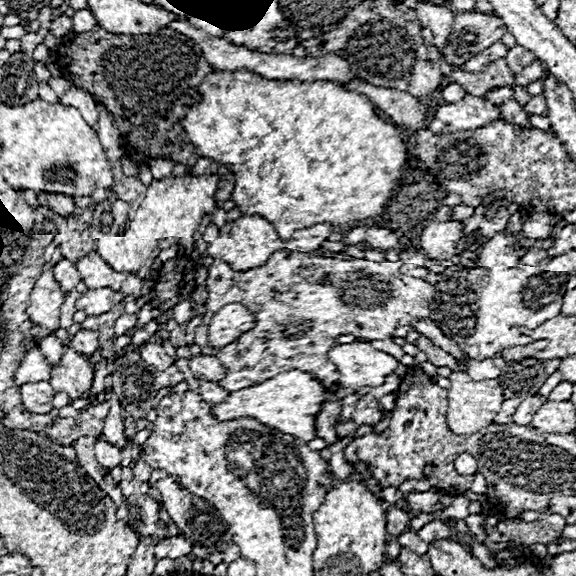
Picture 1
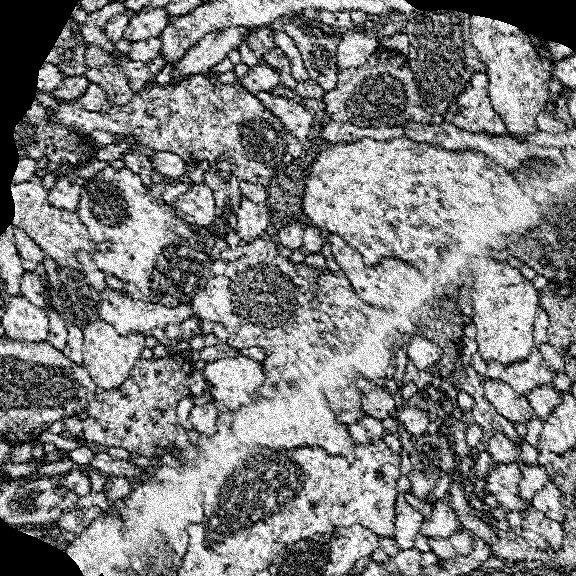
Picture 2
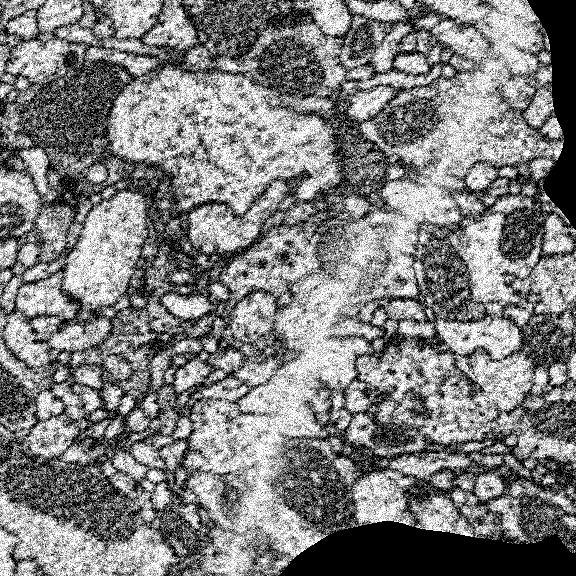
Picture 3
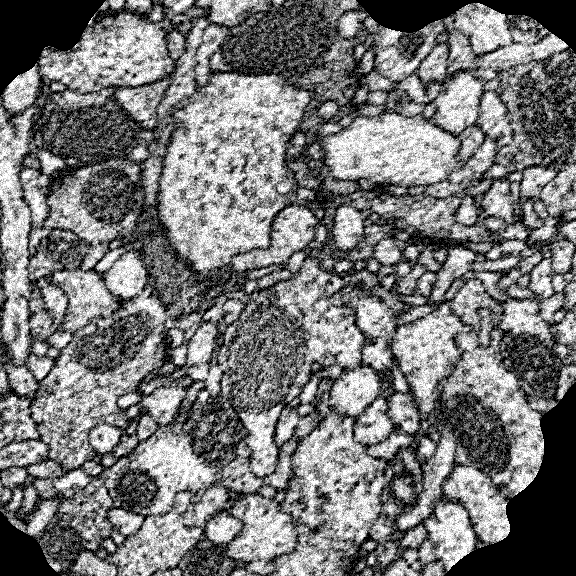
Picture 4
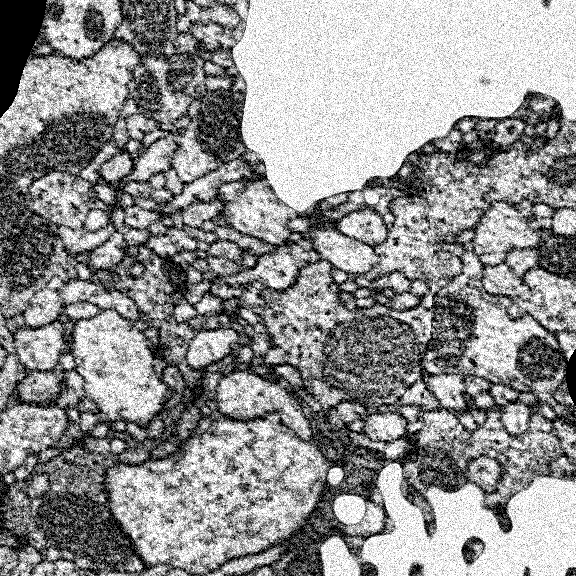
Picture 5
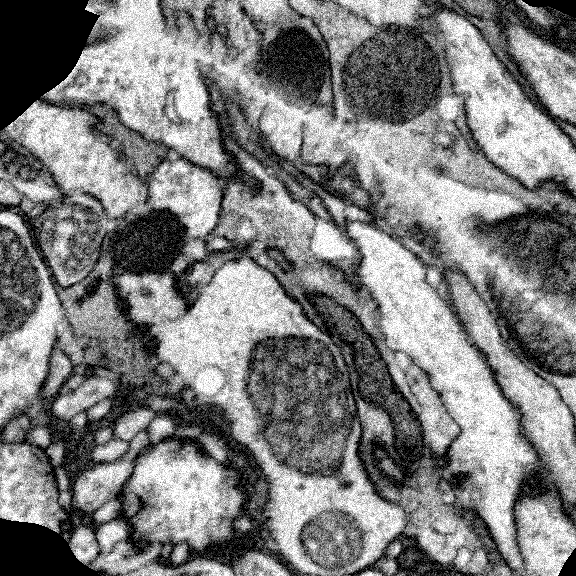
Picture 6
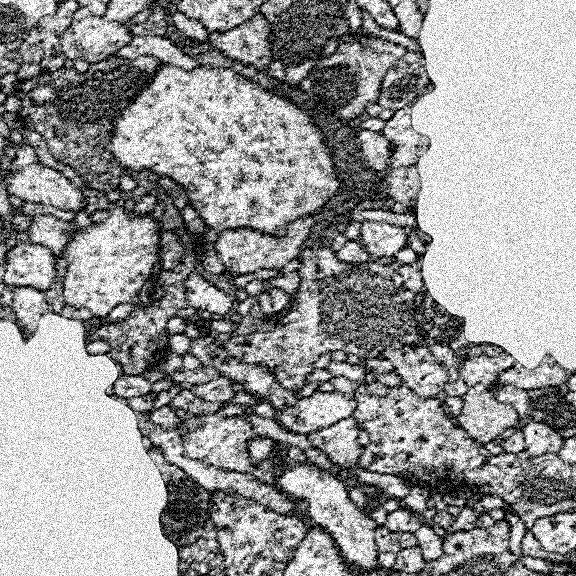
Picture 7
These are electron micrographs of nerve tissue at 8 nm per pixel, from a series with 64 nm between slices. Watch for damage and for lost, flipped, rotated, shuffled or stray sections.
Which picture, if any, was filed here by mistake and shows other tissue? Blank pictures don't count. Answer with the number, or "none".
6

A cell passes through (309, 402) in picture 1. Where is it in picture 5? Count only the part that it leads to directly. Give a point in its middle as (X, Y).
(263, 208)

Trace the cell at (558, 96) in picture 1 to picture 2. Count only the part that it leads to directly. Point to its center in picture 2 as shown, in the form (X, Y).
(200, 59)

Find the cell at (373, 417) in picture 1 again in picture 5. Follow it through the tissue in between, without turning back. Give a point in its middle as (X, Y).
(365, 223)

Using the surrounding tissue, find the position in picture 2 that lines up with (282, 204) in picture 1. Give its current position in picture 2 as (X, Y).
(380, 236)

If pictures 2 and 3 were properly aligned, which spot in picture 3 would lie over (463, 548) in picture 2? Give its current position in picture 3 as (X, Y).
(122, 464)

